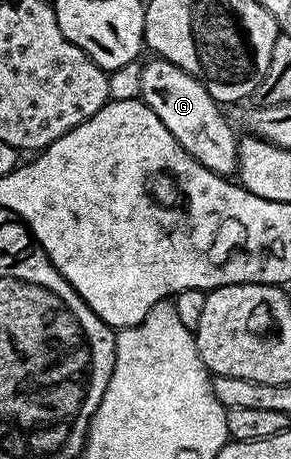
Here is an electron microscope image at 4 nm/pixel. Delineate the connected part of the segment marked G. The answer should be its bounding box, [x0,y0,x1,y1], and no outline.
[141,56,239,176]

